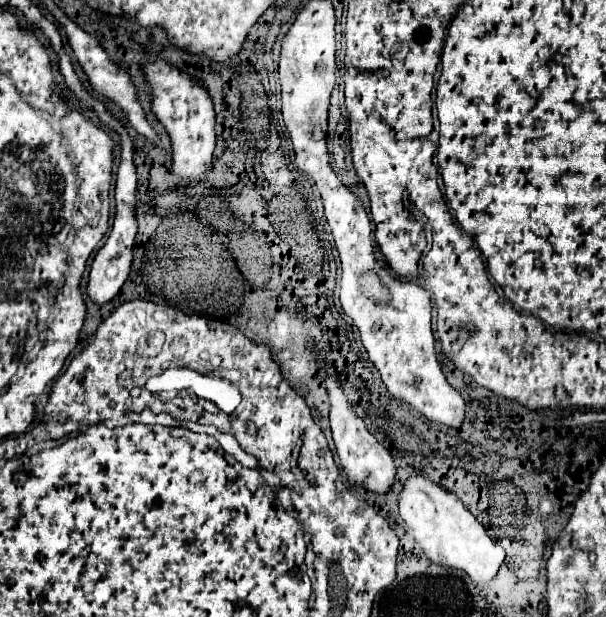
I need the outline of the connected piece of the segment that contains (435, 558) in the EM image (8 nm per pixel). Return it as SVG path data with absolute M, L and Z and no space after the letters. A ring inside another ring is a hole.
M412 476L404 482L404 490L400 494L400 500L398 500L398 506L400 506L400 518L404 520L404 524L412 530L412 536L416 540L416 544L424 550L426 558L440 566L440 568L454 568L454 570L462 570L470 576L472 584L484 584L484 582L490 582L496 574L498 574L498 568L502 566L504 562L504 550L498 542L494 542L488 534L486 534L486 528L464 508L464 504L448 490L444 490L440 484L432 482L430 478L424 478L424 476Z

